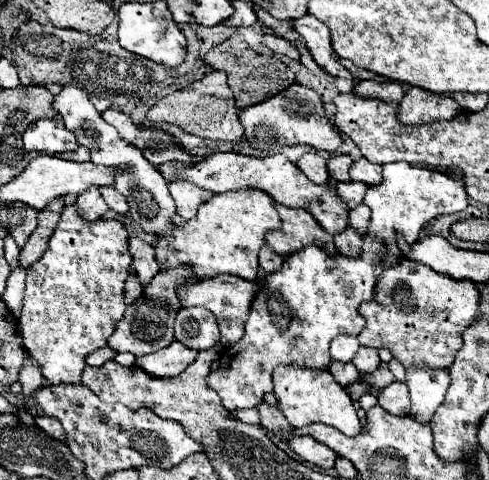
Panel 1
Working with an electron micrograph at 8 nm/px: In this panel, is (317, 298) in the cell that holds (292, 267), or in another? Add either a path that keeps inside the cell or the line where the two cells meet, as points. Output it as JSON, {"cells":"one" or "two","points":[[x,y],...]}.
{"cells":"one","points":[[291,275]]}

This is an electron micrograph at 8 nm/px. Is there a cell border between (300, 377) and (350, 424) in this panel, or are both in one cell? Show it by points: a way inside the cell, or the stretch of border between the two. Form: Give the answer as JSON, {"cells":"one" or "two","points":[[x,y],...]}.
{"cells":"one","points":[[324,401]]}

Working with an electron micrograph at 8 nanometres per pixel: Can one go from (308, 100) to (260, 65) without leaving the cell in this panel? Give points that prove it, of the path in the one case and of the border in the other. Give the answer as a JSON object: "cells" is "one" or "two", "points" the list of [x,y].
{"cells":"two","points":[[238,110],[253,104],[259,104],[263,100],[268,100],[271,96],[284,92],[291,84],[296,83]]}

